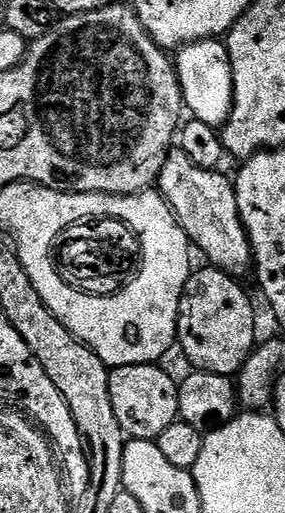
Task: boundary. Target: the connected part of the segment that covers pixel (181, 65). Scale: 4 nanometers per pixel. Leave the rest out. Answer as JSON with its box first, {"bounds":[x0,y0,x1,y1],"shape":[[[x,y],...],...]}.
{"bounds":[175,37,233,128],"shape":[[[217,37],[202,39],[200,43],[188,44],[178,55],[181,56],[176,56],[175,70],[181,83],[181,98],[188,114],[203,121],[203,125],[224,128],[229,114],[233,112],[233,70],[228,46]]]}

